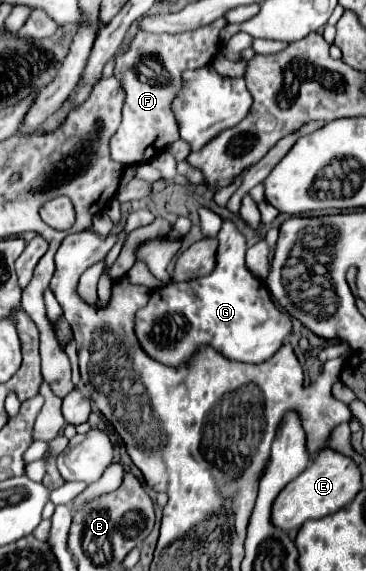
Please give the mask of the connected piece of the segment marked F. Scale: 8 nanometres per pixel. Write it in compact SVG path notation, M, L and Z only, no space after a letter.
M225 19L185 31L185 33L147 33L139 31L129 49L115 57L115 77L125 89L123 121L117 133L111 137L111 157L123 165L149 161L157 151L163 151L169 143L179 139L175 119L171 115L171 99L181 87L181 73L185 69L197 69L213 61L219 53L219 31L227 25Z

